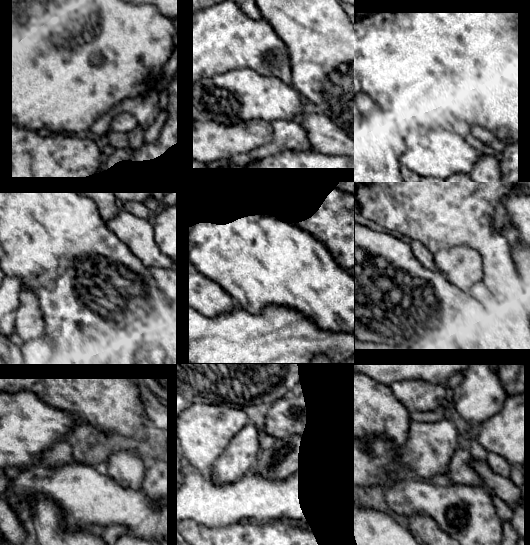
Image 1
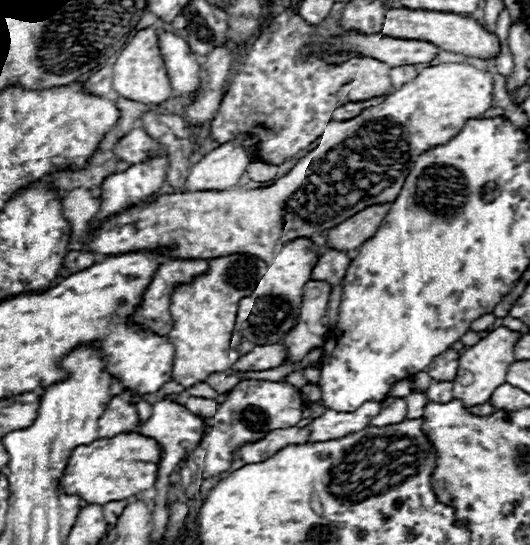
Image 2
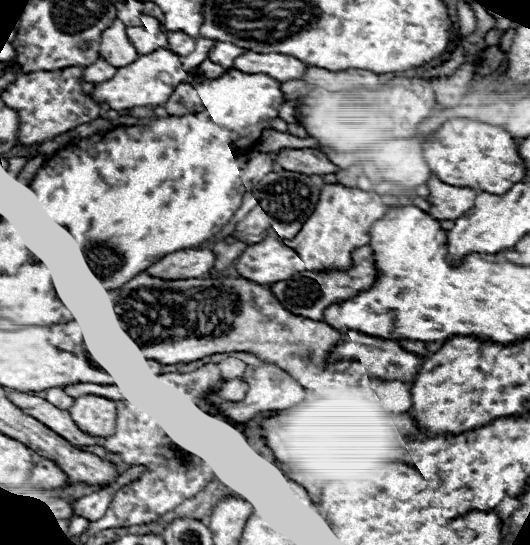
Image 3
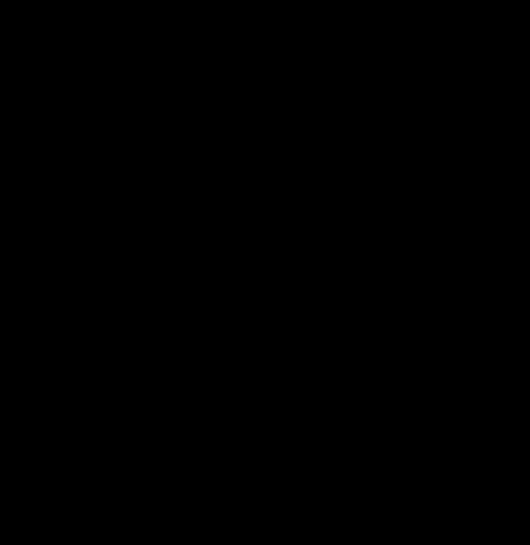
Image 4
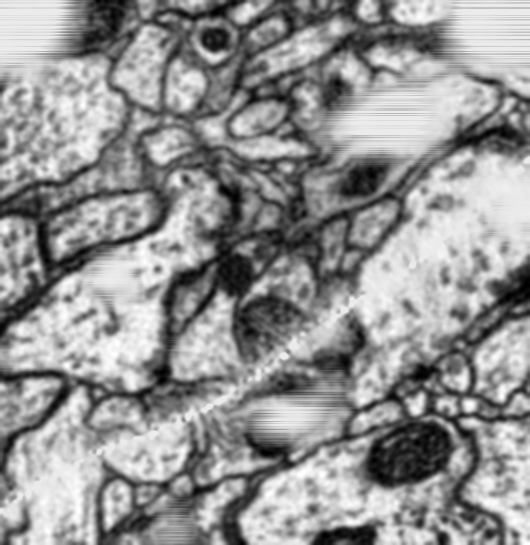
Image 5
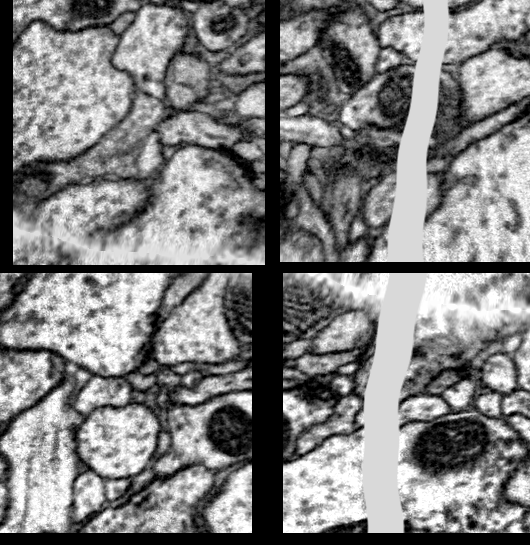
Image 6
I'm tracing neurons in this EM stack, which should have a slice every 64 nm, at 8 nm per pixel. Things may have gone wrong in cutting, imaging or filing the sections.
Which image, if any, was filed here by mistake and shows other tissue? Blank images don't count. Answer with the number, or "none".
none

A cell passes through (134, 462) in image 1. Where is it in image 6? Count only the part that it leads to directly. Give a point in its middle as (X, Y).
(185, 127)

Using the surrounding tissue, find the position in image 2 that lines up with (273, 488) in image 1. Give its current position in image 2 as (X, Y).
(220, 38)

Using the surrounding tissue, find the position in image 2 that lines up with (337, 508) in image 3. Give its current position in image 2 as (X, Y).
(106, 106)

